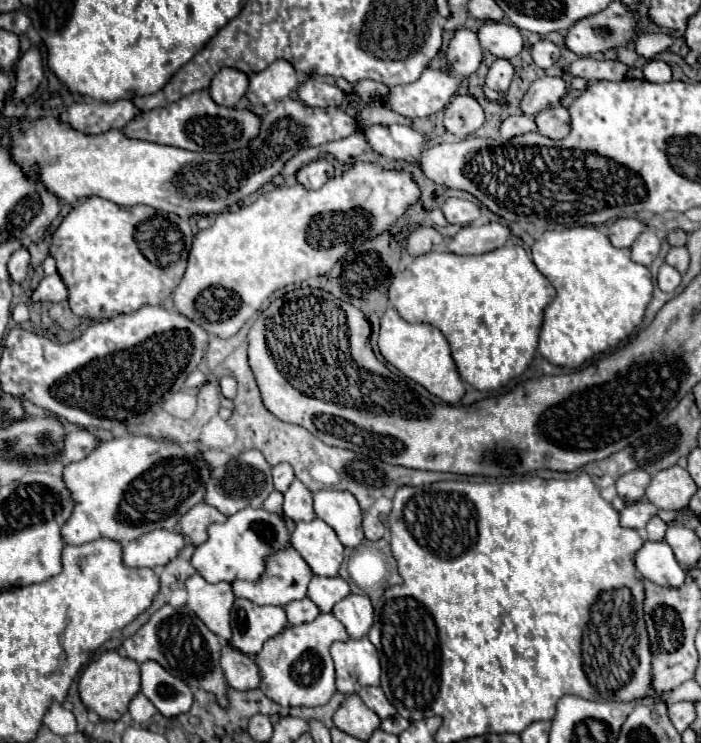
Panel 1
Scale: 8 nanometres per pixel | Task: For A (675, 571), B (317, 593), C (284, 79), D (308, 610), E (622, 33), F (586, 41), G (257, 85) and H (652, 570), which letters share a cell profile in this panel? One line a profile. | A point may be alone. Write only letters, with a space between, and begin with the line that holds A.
A H
B
C G
D
E F

